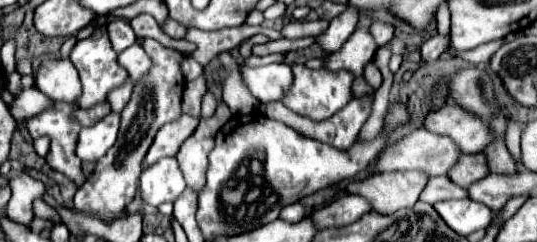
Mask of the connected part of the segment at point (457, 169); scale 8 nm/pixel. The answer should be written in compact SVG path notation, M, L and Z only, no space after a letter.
M464 154L462 160L448 172L450 180L460 184L462 188L470 188L474 182L482 180L490 174L488 158L484 154Z

